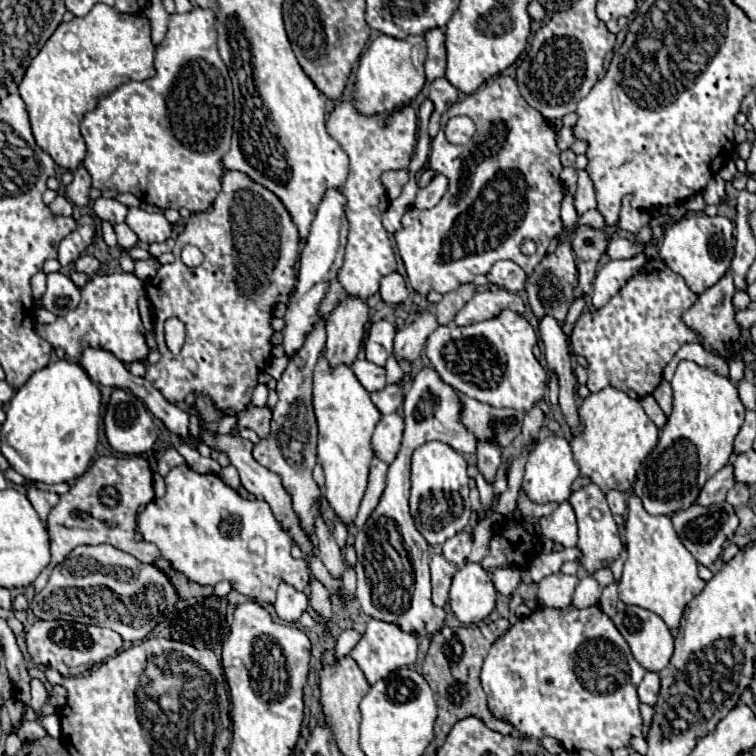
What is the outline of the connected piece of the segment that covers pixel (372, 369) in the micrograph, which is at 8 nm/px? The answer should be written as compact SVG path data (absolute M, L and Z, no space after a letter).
M356 359L352 363L352 371L368 393L376 393L378 389L386 387L386 369L384 367L378 367L366 359L362 359L362 361Z

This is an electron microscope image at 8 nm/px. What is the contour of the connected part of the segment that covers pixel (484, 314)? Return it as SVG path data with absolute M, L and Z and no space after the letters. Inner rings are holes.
M494 287L488 291L478 291L466 305L464 309L456 315L454 323L456 325L474 325L478 321L494 319L502 311L514 311L518 315L524 315L524 303L516 293L510 293L506 289Z

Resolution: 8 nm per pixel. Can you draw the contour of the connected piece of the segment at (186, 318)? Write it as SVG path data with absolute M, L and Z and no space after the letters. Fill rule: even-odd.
M226 171L222 177L222 191L218 193L212 211L194 213L184 227L184 233L176 237L174 257L176 261L170 265L162 265L154 279L146 281L146 293L154 307L154 329L156 341L160 349L160 361L150 365L146 371L146 379L174 405L182 403L190 391L206 393L212 397L216 407L226 409L228 413L238 413L236 429L248 427L258 433L258 437L266 437L270 431L270 409L268 407L252 407L246 409L252 389L258 385L258 373L270 361L270 337L272 329L272 309L278 303L282 293L294 289L294 261L298 257L300 239L298 229L292 223L288 211L278 201L278 197L266 191L262 185L250 181L240 171ZM184 245L196 245L204 253L204 263L196 269L190 269L182 263L180 251ZM168 317L178 317L186 325L186 343L178 355L166 347L164 341L164 321Z

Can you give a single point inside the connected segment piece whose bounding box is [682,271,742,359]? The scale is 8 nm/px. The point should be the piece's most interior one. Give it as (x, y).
(712, 316)

